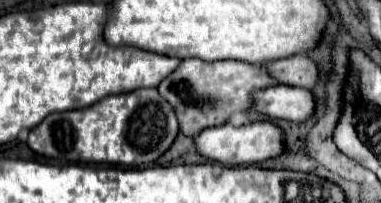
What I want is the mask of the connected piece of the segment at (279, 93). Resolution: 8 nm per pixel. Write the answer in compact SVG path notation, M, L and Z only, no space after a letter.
M278 85L254 93L254 109L272 119L288 119L302 123L316 111L316 99L310 89Z

